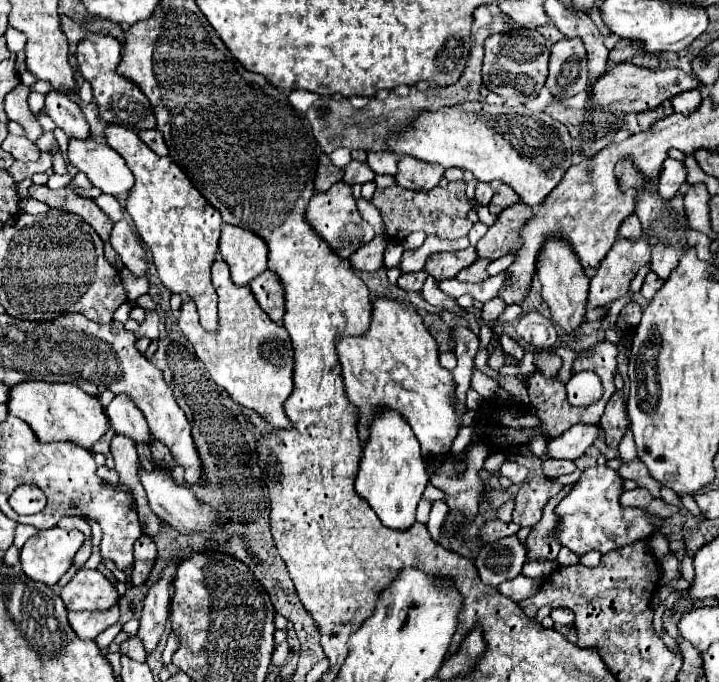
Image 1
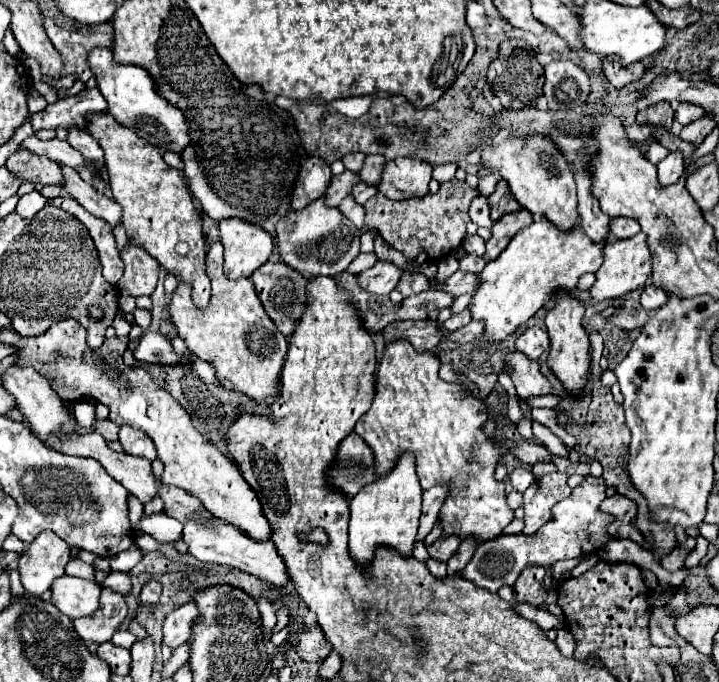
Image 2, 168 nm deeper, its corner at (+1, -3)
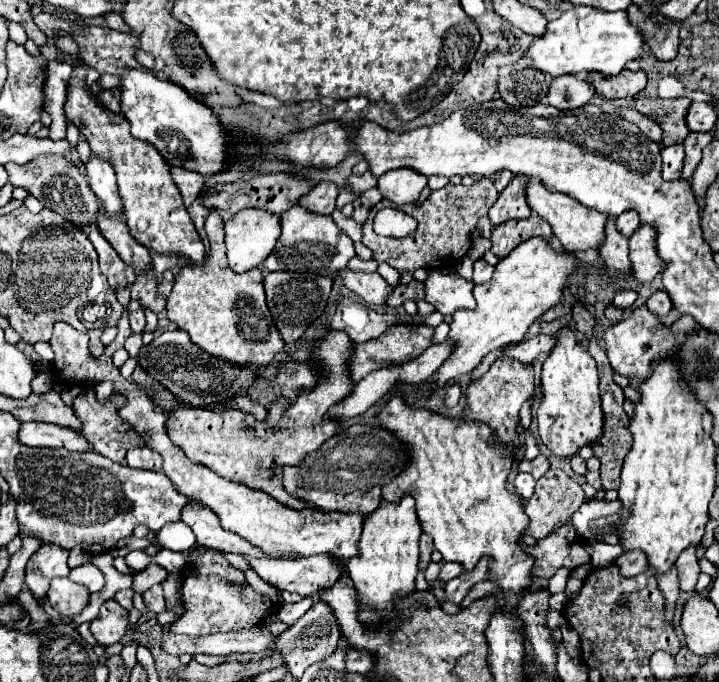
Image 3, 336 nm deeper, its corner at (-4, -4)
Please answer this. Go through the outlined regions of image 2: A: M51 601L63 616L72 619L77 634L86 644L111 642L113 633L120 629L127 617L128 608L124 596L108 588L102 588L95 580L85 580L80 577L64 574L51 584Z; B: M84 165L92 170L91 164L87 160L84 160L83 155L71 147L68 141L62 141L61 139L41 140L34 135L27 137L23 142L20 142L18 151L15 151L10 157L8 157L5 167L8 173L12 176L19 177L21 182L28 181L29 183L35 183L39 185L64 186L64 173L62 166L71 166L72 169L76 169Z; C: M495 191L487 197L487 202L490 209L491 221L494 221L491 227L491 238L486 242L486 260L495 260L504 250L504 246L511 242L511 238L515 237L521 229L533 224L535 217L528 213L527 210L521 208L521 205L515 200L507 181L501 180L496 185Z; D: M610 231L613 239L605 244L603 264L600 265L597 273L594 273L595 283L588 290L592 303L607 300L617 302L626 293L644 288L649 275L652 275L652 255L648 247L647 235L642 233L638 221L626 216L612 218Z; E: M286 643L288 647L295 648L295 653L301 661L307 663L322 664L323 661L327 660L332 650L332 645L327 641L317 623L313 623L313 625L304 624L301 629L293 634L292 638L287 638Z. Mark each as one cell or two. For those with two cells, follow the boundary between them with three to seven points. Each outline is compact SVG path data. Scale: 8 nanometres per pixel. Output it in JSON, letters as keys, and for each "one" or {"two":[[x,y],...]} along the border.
{"A":{"two":[[102,588],[99,594],[99,605],[94,611],[72,620]]},"B":{"two":[[18,150],[25,149],[36,155],[46,156],[61,166]]},"C":{"two":[[521,208],[505,213],[494,221]]},"D":{"two":[[640,231],[626,238],[613,239]]},"E":"one"}

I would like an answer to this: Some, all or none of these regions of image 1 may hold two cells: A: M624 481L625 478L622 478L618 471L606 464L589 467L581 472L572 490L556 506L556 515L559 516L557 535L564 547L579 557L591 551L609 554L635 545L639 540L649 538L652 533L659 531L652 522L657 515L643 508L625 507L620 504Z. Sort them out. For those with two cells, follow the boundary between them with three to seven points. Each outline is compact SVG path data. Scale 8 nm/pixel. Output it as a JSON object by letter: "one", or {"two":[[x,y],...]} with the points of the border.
{"A":"one"}

